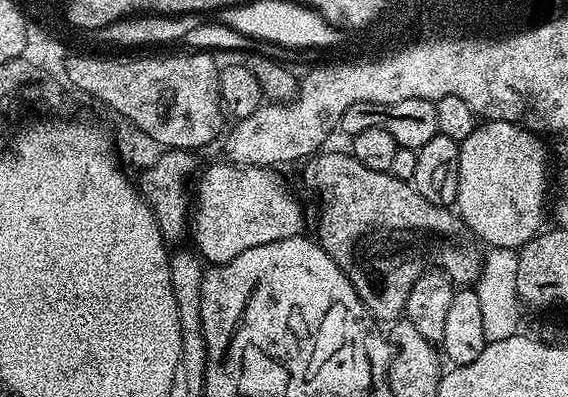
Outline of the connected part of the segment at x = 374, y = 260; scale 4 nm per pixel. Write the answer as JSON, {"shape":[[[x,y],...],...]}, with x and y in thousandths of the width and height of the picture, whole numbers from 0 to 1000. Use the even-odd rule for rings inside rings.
{"shape":[[[567,378],[563,385],[535,403],[530,451],[537,471],[558,499],[565,534],[558,542],[556,610],[579,640],[583,657],[618,708],[625,738],[639,758],[643,776],[658,806],[685,804],[699,809],[713,791],[717,748],[724,718],[761,668],[775,678],[805,718],[833,718],[847,698],[849,615],[819,569],[803,529],[759,516],[729,476],[725,458],[695,448],[681,431],[646,426],[625,406],[618,385]]]}

